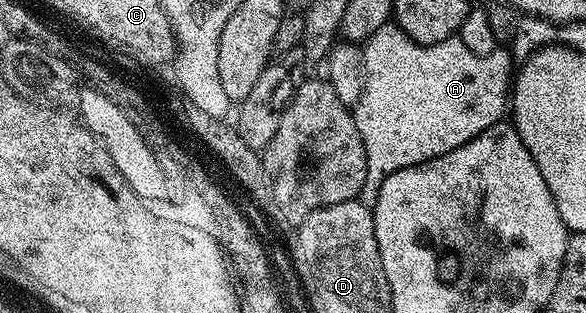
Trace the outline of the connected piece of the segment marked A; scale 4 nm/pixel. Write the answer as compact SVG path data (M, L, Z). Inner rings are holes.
M396 26L377 30L377 34L373 34L365 41L362 49L365 58L365 90L361 90L361 98L353 106L353 115L357 122L357 130L365 142L365 150L367 151L367 173L365 174L365 186L361 193L361 199L366 208L374 209L377 194L381 190L381 182L385 182L385 178L389 174L393 174L397 170L405 170L409 166L424 164L441 154L449 154L449 150L457 150L461 146L465 146L465 142L477 138L477 134L481 134L481 130L498 124L504 119L503 108L505 112L509 104L509 76L507 80L507 71L510 70L511 66L513 68L513 59L510 51L507 50L497 50L488 56L478 56L473 54L473 50L469 50L469 46L465 46L465 42L461 42L457 38L437 42L435 45L421 45L417 41L411 40L402 29Z

